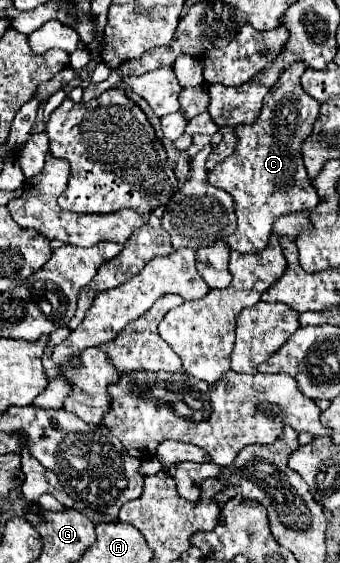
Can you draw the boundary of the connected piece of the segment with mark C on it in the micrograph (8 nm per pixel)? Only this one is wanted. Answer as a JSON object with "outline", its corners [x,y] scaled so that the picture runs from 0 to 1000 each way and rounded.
{"outline":[[[885,112],[838,123],[826,140],[774,176],[762,211],[744,222],[691,226],[703,243],[691,272],[615,307],[615,325],[662,336],[691,353],[697,410],[674,421],[674,439],[703,449],[774,446],[785,439],[797,403],[821,382],[909,375],[938,361],[938,346],[903,314],[885,275],[885,258],[915,240],[926,208],[938,208],[938,183],[885,155],[879,137],[891,126],[897,115]]]}

